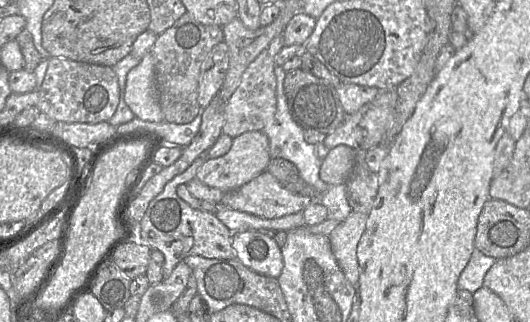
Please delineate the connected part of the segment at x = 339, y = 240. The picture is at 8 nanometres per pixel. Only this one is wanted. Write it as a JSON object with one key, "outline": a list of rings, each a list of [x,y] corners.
{"outline":[[[352,211],[328,236],[332,252],[347,280],[357,287],[360,266],[357,247],[365,232],[368,214]]]}

